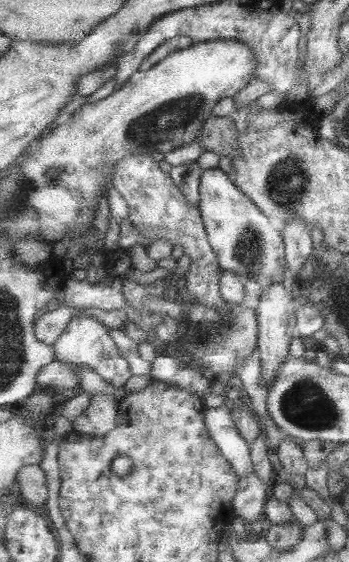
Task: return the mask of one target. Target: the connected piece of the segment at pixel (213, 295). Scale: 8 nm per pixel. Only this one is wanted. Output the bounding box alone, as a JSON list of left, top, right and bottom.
[113,154,227,309]

